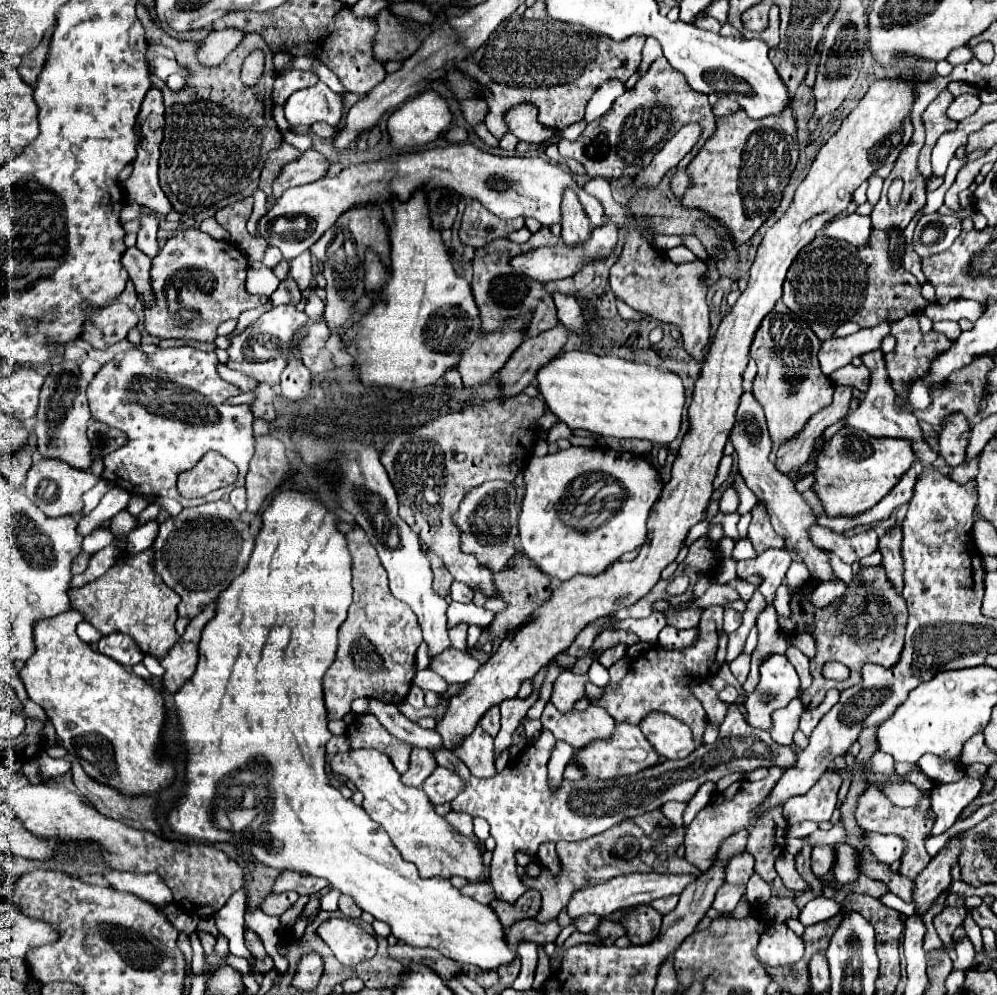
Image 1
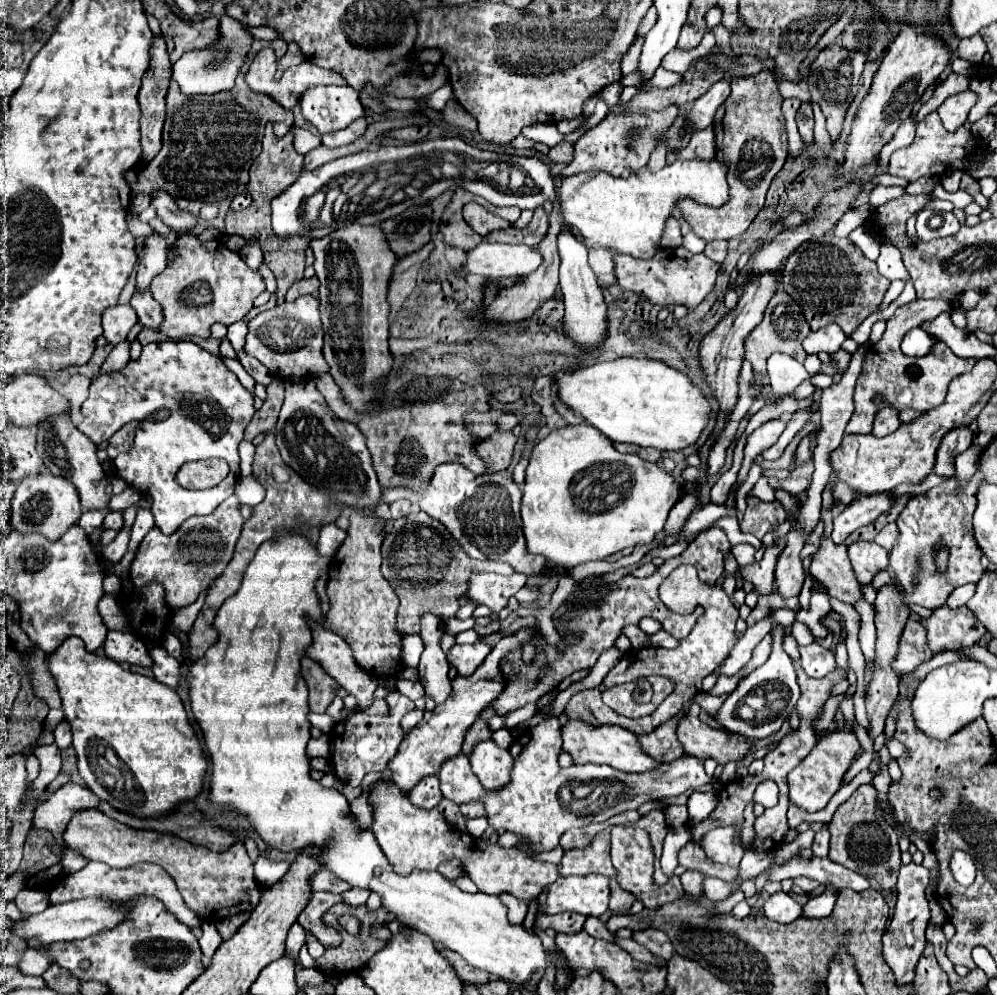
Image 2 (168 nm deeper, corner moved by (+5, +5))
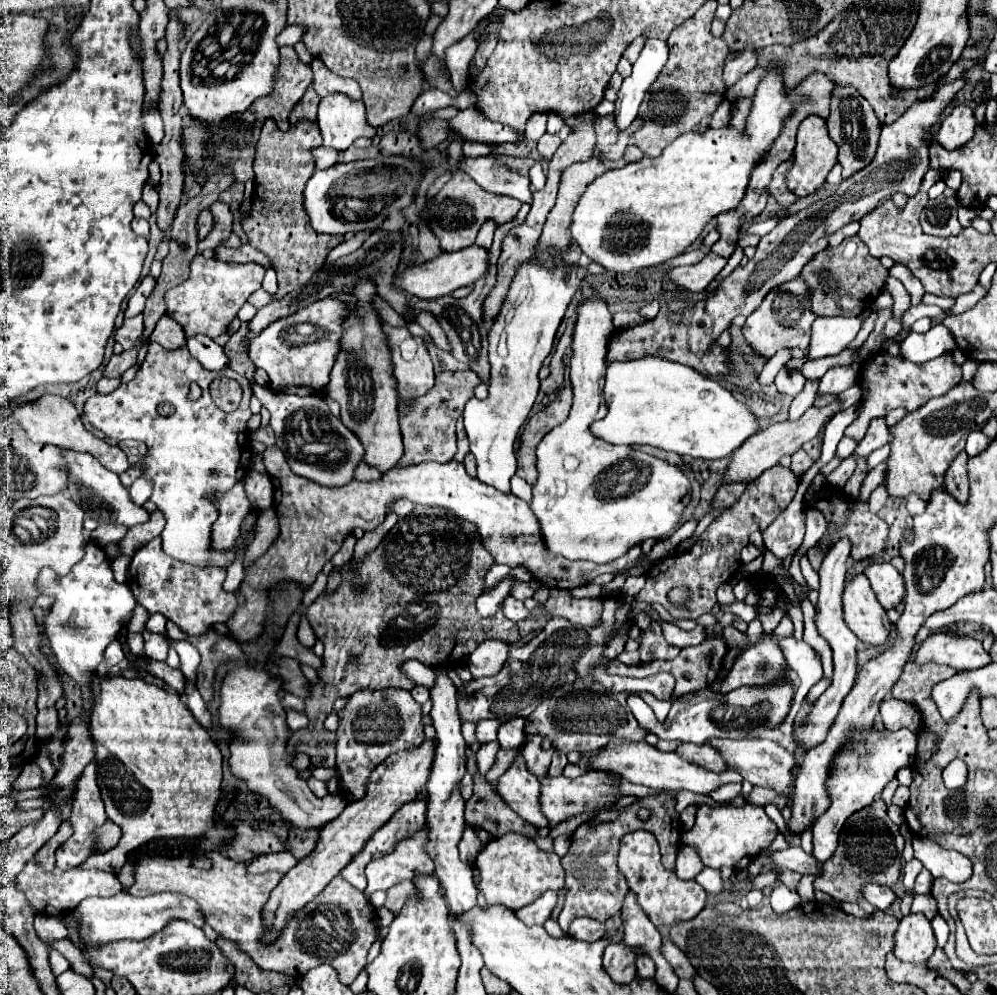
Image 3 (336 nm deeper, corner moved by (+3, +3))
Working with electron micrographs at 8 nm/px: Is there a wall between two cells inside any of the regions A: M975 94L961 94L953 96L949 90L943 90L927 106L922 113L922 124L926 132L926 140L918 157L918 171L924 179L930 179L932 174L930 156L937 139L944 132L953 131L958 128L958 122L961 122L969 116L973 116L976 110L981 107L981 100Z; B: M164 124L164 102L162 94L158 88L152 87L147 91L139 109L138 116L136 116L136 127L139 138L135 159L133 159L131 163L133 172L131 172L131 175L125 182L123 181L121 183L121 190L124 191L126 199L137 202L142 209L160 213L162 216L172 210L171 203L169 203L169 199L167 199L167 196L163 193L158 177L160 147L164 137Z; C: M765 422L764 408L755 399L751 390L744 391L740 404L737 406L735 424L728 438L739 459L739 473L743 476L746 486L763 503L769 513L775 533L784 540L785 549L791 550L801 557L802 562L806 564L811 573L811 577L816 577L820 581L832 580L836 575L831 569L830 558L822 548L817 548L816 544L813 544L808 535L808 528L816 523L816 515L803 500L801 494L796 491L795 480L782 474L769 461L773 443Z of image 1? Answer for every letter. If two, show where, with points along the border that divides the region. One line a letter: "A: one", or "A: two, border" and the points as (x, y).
A: two, border (956, 97), (945, 112), (951, 119), (957, 122)
B: one
C: one

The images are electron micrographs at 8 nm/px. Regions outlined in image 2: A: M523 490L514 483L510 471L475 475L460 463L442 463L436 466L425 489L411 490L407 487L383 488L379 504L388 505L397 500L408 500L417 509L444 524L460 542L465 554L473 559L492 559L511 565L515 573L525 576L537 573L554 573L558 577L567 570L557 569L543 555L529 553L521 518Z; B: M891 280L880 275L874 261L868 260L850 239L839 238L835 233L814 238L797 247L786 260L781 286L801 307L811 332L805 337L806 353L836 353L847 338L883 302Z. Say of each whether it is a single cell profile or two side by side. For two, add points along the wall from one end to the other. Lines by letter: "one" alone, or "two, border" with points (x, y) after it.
A: one
B: two, border (811, 331), (834, 322), (847, 337)

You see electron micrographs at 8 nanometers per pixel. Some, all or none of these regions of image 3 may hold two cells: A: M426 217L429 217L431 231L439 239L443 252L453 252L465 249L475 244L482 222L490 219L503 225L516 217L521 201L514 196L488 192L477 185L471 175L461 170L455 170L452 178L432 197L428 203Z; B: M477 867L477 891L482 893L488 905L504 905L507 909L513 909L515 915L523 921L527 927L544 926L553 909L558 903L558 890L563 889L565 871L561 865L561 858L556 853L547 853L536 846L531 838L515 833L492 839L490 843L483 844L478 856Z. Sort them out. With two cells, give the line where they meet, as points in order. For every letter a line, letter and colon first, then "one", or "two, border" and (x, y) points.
A: one
B: two, border (557, 890), (547, 889), (529, 904), (520, 907), (515, 912)

